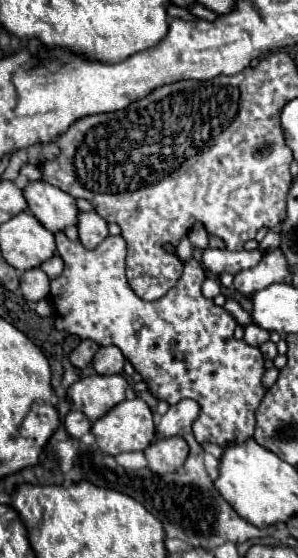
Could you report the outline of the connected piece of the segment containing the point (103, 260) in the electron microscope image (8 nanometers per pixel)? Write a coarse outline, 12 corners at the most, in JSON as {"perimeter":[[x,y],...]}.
{"perimeter":[[56,233],[56,327],[116,345],[200,445],[248,441],[264,357],[202,297],[130,289],[126,241]]}

